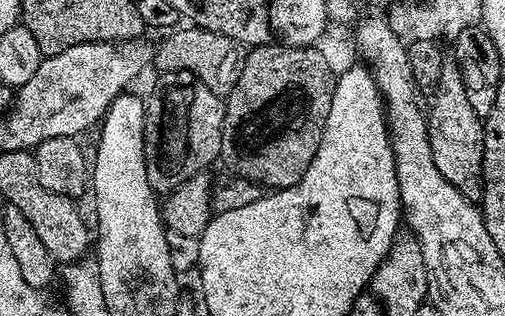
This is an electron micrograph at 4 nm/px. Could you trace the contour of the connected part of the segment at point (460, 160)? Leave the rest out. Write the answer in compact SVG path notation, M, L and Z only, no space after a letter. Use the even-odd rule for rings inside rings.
M445 58L442 77L438 77L438 85L430 92L430 99L432 104L427 104L426 114L434 165L438 165L438 173L442 173L458 193L467 199L479 200L484 193L484 119L474 113L470 105L455 58Z

